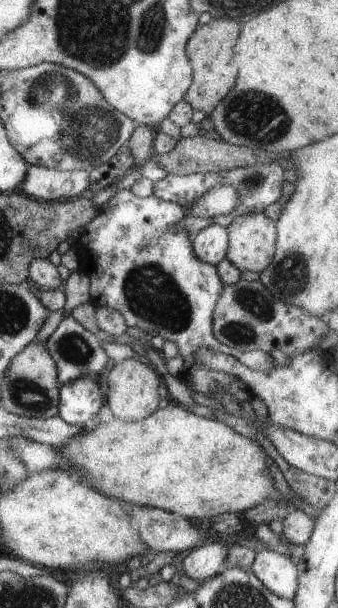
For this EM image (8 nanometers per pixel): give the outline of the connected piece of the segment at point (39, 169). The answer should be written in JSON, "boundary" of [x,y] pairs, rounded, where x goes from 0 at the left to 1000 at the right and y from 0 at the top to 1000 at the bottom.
{"boundary":[[[86,273],[50,314],[115,331],[207,329],[260,319],[260,281],[175,281],[133,273]]]}

